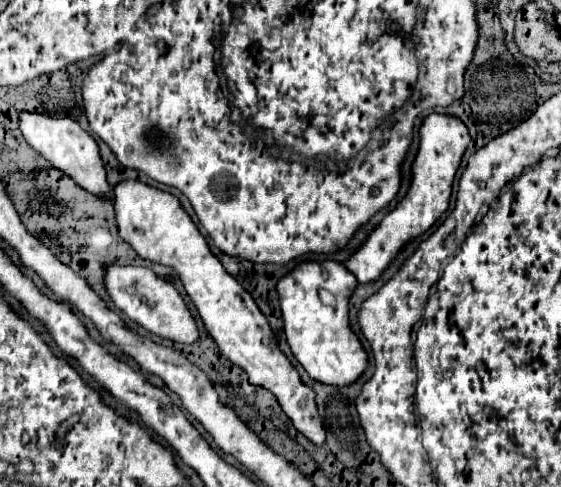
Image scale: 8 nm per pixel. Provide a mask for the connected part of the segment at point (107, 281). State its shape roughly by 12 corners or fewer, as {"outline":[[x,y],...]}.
{"outline":[[111,264],[103,286],[147,332],[191,344],[197,324],[171,282]]}

